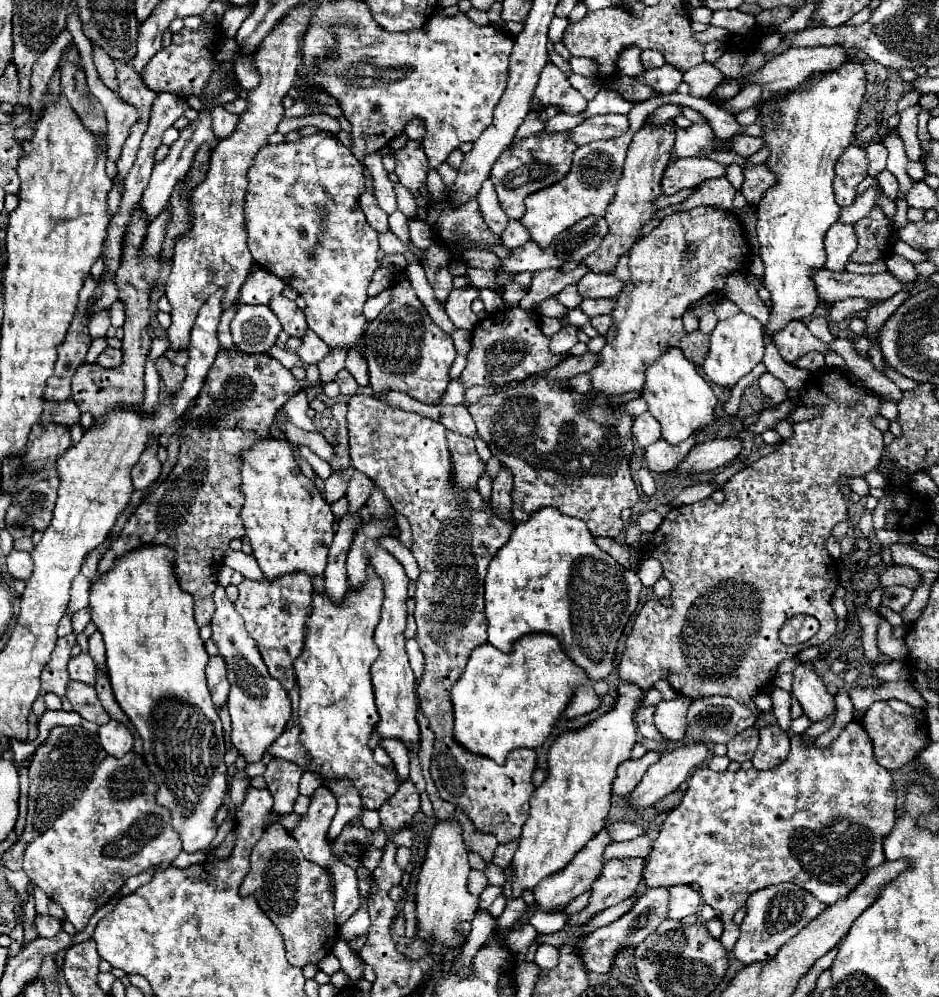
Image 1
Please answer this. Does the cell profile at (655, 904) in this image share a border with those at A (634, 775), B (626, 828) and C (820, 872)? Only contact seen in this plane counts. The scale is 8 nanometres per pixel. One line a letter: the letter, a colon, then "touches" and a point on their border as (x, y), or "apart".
A: apart
B: apart
C: touches (658, 887)

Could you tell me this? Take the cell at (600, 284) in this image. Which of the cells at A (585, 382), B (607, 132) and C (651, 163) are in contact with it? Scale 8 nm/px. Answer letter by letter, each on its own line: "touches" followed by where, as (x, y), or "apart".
A: apart
B: apart
C: touches (600, 273)

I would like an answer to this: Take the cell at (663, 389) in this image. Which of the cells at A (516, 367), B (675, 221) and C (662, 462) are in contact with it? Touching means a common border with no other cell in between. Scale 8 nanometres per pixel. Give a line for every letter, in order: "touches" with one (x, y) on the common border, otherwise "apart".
A: apart
B: touches (662, 355)
C: touches (679, 442)

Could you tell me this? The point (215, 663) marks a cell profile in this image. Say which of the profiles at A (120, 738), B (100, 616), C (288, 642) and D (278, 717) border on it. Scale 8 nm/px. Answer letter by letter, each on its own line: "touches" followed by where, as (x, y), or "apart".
A: apart
B: touches (207, 684)
C: apart
D: touches (226, 676)

